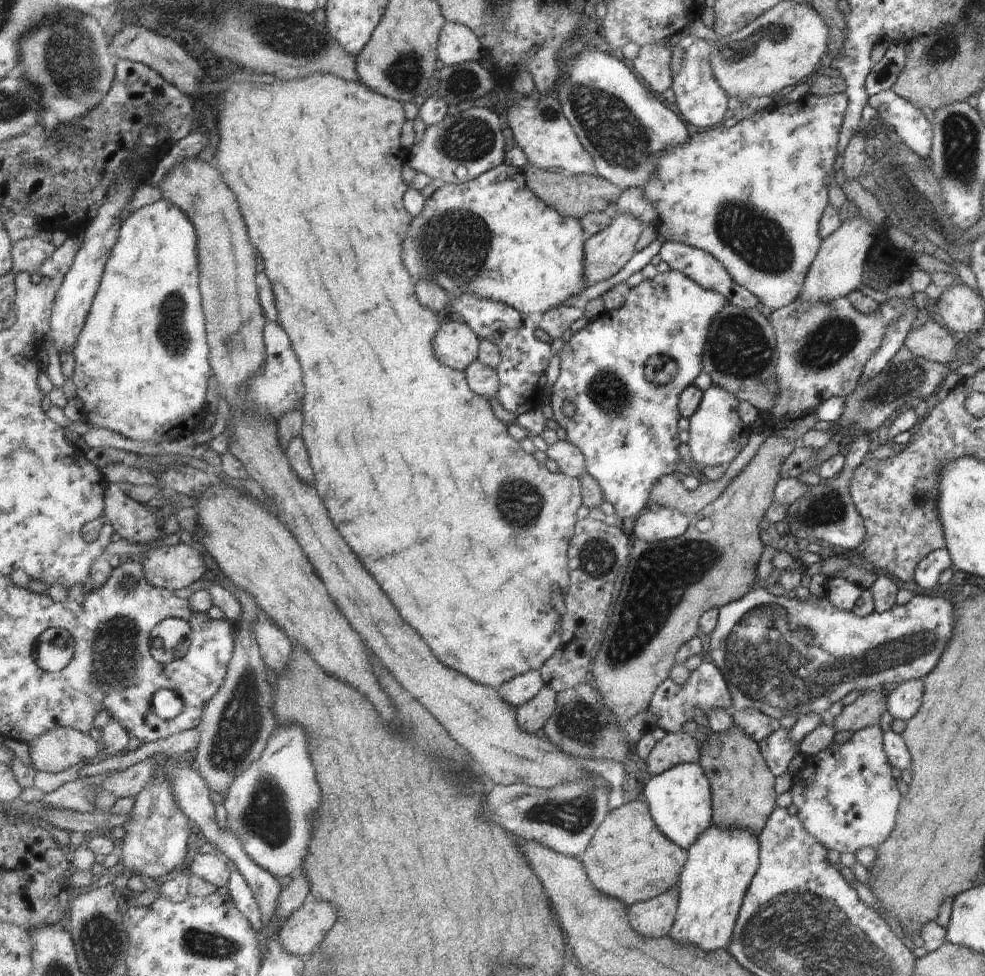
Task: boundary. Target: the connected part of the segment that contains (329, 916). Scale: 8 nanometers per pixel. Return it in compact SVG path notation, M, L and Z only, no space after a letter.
M314 896L284 923L280 940L286 952L309 958L317 953L328 932L336 926L338 912L330 902L316 900Z

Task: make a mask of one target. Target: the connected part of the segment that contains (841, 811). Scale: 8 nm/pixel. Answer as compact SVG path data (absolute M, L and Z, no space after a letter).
M867 727L857 732L854 732L852 738L845 742L844 744L838 744L835 740L830 743L830 746L818 752L818 754L814 754L813 756L806 756L804 767L800 768L798 772L792 774L792 787L789 790L790 796L792 796L792 802L798 808L797 818L801 820L802 824L804 824L804 828L806 828L806 832L810 834L814 838L814 840L818 840L819 844L825 847L826 850L836 850L839 853L856 853L858 850L862 848L872 848L876 849L880 847L880 844L883 844L888 840L888 836L892 834L894 831L894 826L896 823L896 818L898 815L898 810L901 802L901 793L898 789L897 780L892 776L892 766L890 760L888 760L888 756L886 756L886 752L884 752L883 746L883 732L879 727Z

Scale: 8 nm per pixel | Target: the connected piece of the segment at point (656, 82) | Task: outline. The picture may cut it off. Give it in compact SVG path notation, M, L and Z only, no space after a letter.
M666 43L650 44L642 47L641 54L634 60L639 76L658 95L666 94L674 87L674 52Z

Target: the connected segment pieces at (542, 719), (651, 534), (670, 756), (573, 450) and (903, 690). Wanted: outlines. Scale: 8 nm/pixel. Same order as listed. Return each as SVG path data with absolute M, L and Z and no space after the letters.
M547 684L545 688L534 700L524 704L519 709L519 721L526 732L540 732L545 729L546 724L554 717L558 710L559 693L554 689L552 684Z
M663 507L658 512L646 511L638 518L635 534L647 542L676 540L686 536L691 519L680 510Z
M670 732L647 759L653 776L663 774L685 763L698 763L698 744L687 732Z
M558 441L547 450L549 458L554 460L561 471L573 478L582 478L588 471L588 462L584 452L571 441Z
M912 680L901 683L887 700L888 712L894 719L904 722L916 716L922 706L924 690L922 680Z

